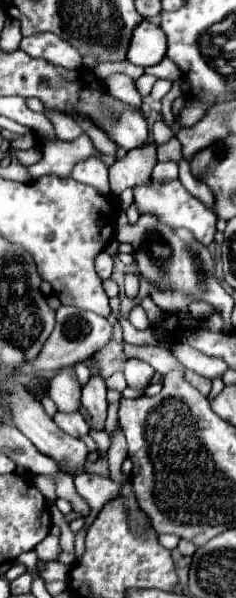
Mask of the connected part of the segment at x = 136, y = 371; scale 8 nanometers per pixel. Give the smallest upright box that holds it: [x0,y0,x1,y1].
[125,358,155,392]

